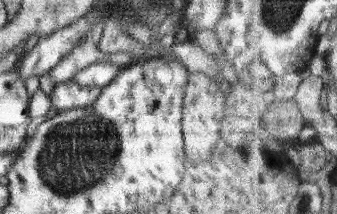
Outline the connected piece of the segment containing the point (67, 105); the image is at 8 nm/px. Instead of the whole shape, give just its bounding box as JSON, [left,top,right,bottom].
[51,79,101,112]

